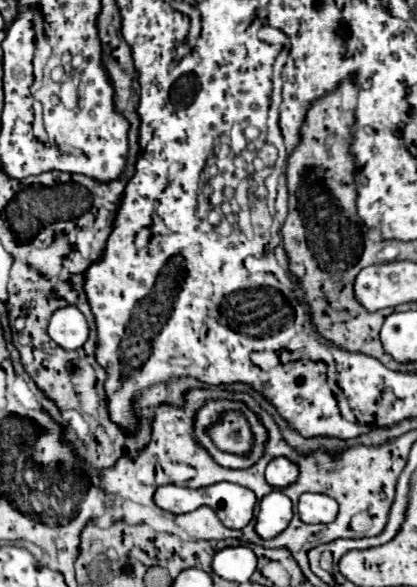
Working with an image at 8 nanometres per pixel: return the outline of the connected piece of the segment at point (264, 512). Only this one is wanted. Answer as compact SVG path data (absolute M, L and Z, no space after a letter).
M272 490L268 494L268 502L272 504L260 504L256 532L262 538L274 538L280 534L292 520L292 502L282 490Z

